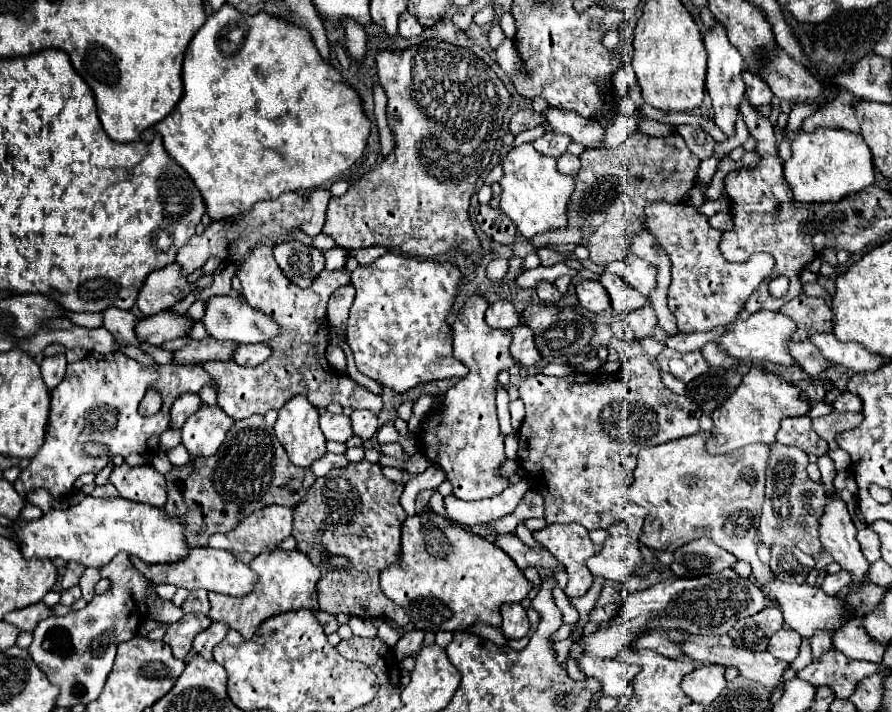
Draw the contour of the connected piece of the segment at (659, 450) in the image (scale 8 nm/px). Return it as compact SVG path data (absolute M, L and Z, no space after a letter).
M695 433L639 451L639 463L635 469L635 481L629 487L629 497L637 505L651 509L643 527L641 543L649 549L675 551L697 537L715 537L717 545L737 559L747 561L755 583L765 587L769 579L777 579L771 567L761 563L757 557L769 445L757 443L737 449L733 455L709 455L705 451L705 441L707 433Z

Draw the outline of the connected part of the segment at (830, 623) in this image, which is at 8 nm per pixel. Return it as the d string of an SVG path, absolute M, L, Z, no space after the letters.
M771 581L763 589L765 597L777 603L777 607L783 611L785 625L797 631L801 637L811 639L817 631L837 631L843 625L847 625L851 619L857 615L853 609L847 605L845 597L835 597L835 595L825 595L819 587L809 587L809 585L799 585L799 583L783 583L783 581Z

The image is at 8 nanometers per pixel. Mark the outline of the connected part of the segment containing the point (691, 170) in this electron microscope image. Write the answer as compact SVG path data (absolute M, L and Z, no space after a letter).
M633 133L617 149L585 149L579 155L581 171L575 177L575 191L569 199L569 223L557 231L535 235L533 245L557 243L585 245L595 265L609 265L627 255L629 239L645 229L645 205L653 201L681 203L693 187L699 159L687 149L679 133L669 137L649 137Z

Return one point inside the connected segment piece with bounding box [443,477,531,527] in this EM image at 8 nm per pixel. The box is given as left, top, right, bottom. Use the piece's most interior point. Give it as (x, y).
(469, 513)

